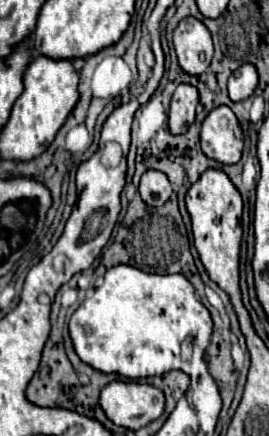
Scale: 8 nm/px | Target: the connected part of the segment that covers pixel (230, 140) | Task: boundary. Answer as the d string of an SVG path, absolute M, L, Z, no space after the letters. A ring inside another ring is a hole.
M220 105L206 115L202 123L200 143L202 143L204 155L210 159L216 159L226 165L240 161L242 147L244 147L244 135L230 107Z

